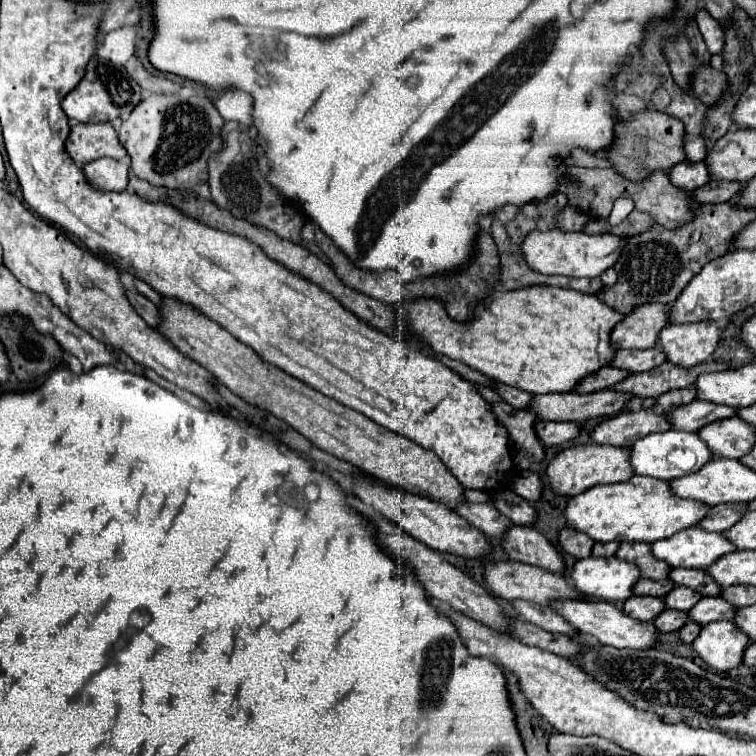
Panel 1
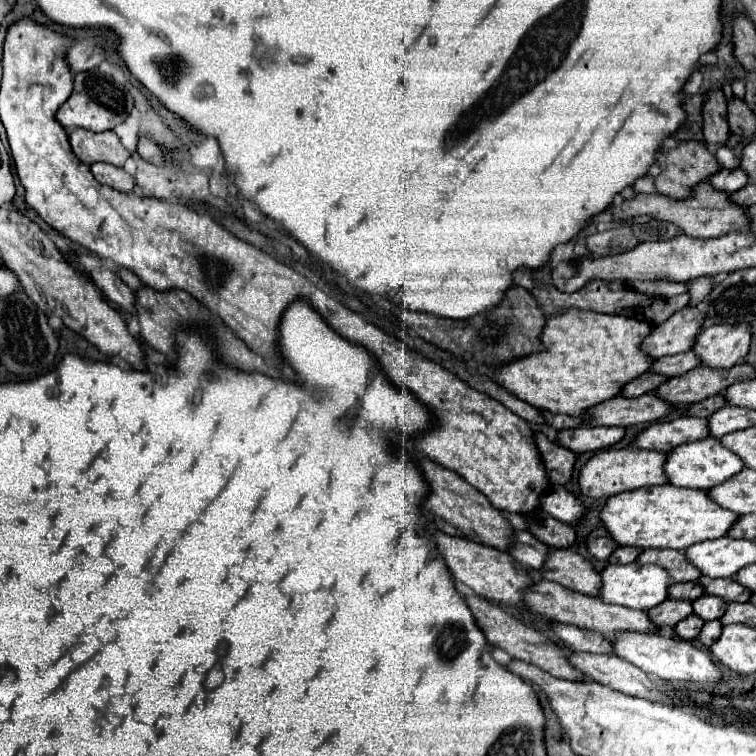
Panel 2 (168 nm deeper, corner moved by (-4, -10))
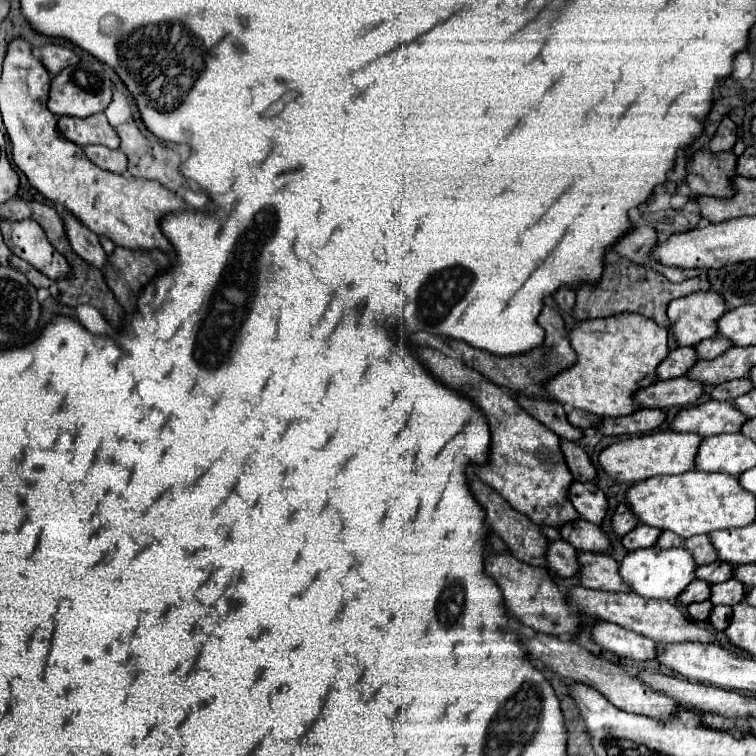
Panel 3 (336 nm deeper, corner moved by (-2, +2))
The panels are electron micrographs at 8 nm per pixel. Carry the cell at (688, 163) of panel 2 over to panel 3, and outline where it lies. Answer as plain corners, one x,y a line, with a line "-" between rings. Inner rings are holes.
698,150
694,152
688,162
686,162
686,186
690,188
692,194
702,194
702,196
732,196
730,190
730,176
734,174
736,166
736,156
732,152
710,152
710,150

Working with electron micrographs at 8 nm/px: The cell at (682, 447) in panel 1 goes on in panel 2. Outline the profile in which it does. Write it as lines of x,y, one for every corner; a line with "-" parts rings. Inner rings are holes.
710,436
704,440
696,440
692,444
682,444
682,446
674,448
672,452
668,452
668,460
666,460
664,468
666,468
666,476
670,478
670,484
674,484
674,486
710,490
716,484
722,484
724,480
736,476
744,468
744,462
740,456
736,456
734,452
724,448
718,438

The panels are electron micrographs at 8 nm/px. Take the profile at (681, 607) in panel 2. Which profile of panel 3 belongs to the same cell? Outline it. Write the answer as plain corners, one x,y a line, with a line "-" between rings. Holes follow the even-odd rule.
694,580
688,584
688,588
678,596
678,604
688,606
692,602
704,602
708,600
708,592
710,592
710,584
704,584
702,580

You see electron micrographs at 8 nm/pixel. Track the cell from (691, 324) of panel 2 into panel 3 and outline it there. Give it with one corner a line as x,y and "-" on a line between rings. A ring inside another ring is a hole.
694,292
684,298
676,298
668,304
670,330
678,346
694,346
700,340
706,340
716,334
716,320
726,312
726,304
716,292

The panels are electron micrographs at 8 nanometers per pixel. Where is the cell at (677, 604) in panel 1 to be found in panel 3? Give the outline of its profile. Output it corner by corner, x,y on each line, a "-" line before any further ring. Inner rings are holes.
730,578
726,582
712,584
712,588
710,588
710,602
714,606
718,606
718,604
734,606
734,604
738,604
738,602
744,600
744,592
746,592
746,588
738,580

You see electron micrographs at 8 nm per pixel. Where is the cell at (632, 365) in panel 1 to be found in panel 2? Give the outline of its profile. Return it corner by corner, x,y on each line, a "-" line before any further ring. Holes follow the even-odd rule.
682,352
682,354
674,354
674,356
664,356
654,360
652,364
652,372
664,374
664,376
682,376
690,370
694,370
696,366
700,366
702,362
698,360
698,356
694,356
694,352

